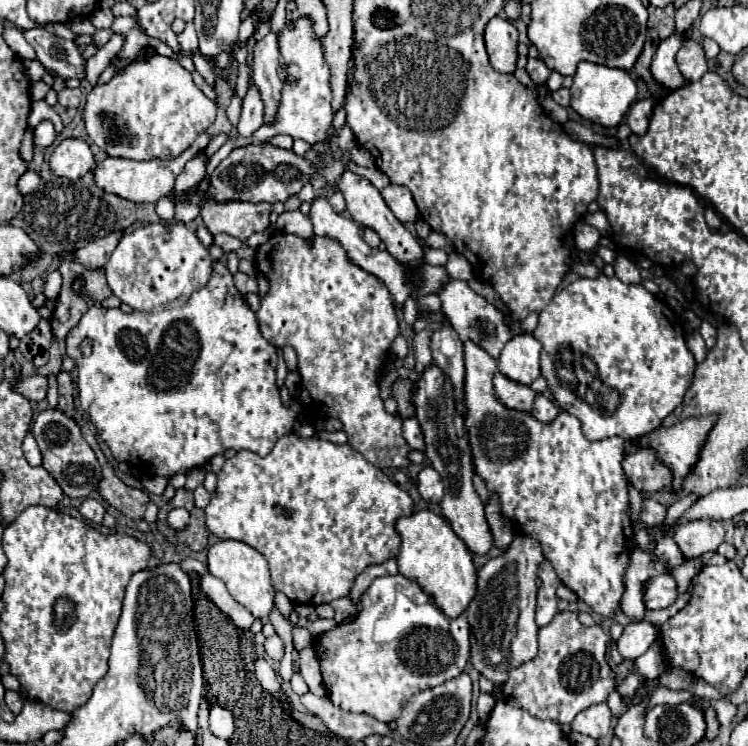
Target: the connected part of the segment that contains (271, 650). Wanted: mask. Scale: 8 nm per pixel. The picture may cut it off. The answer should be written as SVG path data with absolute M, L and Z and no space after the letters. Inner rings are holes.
M272 635L272 637L268 637L266 639L266 643L264 643L264 647L266 647L266 651L268 651L268 657L272 659L272 661L280 661L282 659L282 655L284 655L284 643L282 643L282 639L278 637L278 635Z

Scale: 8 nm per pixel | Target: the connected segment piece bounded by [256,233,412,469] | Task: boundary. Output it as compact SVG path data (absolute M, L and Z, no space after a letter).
M274 233L268 243L256 249L256 267L270 281L270 291L260 297L260 309L256 311L260 333L272 345L292 345L298 353L302 405L314 415L342 421L348 443L360 451L366 461L378 465L378 469L406 469L410 465L408 455L412 449L402 437L404 419L398 417L398 413L392 415L384 409L378 385L378 371L390 355L390 345L398 335L398 319L388 287L378 277L352 265L340 243L328 237L316 237L314 243L308 243L298 235Z

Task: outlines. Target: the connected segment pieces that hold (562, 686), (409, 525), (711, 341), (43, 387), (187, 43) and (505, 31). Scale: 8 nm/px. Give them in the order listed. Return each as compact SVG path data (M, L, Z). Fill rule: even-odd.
M564 611L564 613L558 613L550 625L540 629L538 643L540 643L538 655L532 661L526 661L518 669L514 669L514 673L510 673L508 681L502 687L504 699L510 705L526 709L534 717L540 717L540 719L556 719L558 723L572 723L572 719L582 709L588 709L590 705L596 705L596 703L604 703L608 693L616 687L614 685L614 673L606 663L608 637L604 635L600 625L586 627L578 621L576 613Z
M422 509L414 511L410 517L398 519L396 529L402 537L400 553L396 557L400 573L406 579L418 583L422 591L434 599L436 607L444 611L446 617L454 619L466 611L476 593L476 567L472 563L472 553L452 531L450 523L442 515L436 515L430 509Z
M703 321L699 327L699 333L702 335L707 348L711 349L716 343L716 328L709 322Z
M44 375L24 377L18 383L18 391L30 401L42 401L48 393L48 377L44 377Z
M186 23L184 31L178 35L178 41L180 41L180 45L182 45L184 51L198 49L198 37L196 37L196 31L194 31L192 23Z
M502 15L492 17L486 25L484 41L486 41L486 51L492 67L498 73L514 73L516 59L518 59L516 53L518 31L514 29L514 25Z

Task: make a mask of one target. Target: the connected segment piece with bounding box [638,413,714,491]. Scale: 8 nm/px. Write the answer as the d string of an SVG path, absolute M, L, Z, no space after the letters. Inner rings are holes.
M714 413L710 417L690 417L686 421L680 421L678 425L672 425L672 427L662 425L662 427L654 429L652 433L640 437L638 445L642 449L656 451L658 461L672 471L672 491L680 491L686 475L690 475L690 471L698 463L698 453L702 451L702 445L706 443L706 437L708 437L712 427L714 427Z

